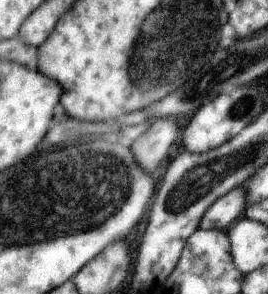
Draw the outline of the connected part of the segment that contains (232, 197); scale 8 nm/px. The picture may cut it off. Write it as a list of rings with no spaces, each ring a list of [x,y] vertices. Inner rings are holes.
[[[245,186],[232,188],[227,194],[220,196],[207,211],[204,212],[200,220],[201,230],[226,231],[232,226],[234,220],[239,219],[244,214]]]

